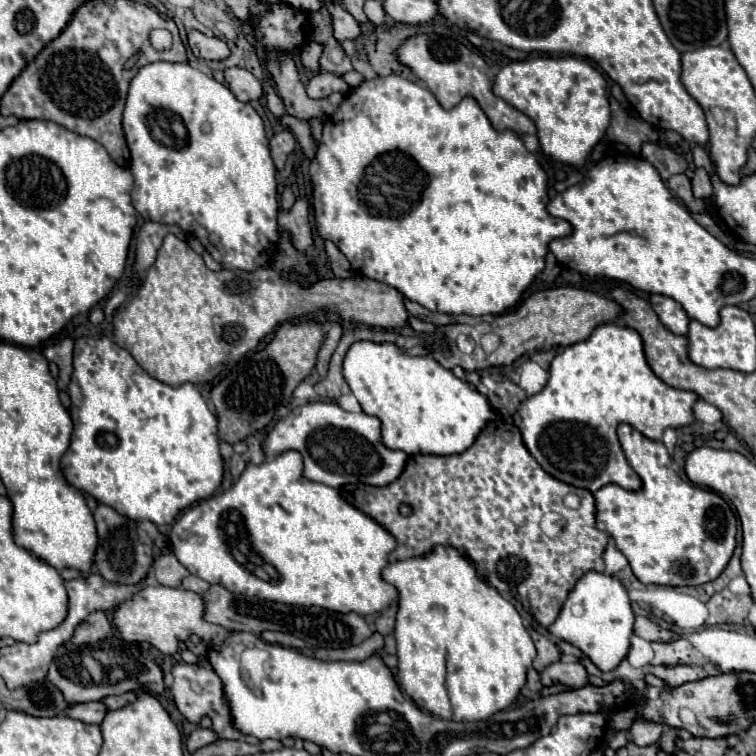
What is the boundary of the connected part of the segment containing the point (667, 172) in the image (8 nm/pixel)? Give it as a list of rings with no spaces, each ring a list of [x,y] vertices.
[[[646,143],[642,147],[642,157],[648,159],[652,165],[656,165],[656,169],[660,171],[664,181],[668,181],[676,173],[686,173],[686,169],[688,169],[688,161],[682,155],[676,155],[668,147]]]

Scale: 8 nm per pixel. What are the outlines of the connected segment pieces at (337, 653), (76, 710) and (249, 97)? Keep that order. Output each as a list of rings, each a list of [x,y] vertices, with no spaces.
[[[374,633],[360,645],[352,645],[346,649],[320,649],[316,651],[316,657],[326,661],[364,661],[372,657],[376,651],[380,651],[382,647],[384,647],[384,637],[380,633]]]
[[[96,701],[96,703],[74,703],[74,705],[70,705],[70,715],[74,719],[80,719],[84,723],[94,723],[94,725],[100,725],[102,723],[106,711],[108,711],[108,707],[104,703],[100,703],[100,701]]]
[[[230,67],[224,71],[224,79],[230,87],[230,91],[240,99],[240,101],[254,101],[262,97],[262,83],[246,69],[240,67]]]

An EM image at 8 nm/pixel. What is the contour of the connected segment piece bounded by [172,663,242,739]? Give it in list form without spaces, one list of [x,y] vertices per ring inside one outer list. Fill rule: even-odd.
[[[176,663],[172,667],[172,675],[174,675],[172,695],[174,695],[176,707],[188,721],[198,723],[204,715],[208,715],[212,719],[212,729],[218,733],[218,737],[222,737],[222,739],[242,739],[242,733],[238,733],[232,727],[230,709],[228,709],[228,703],[226,703],[224,691],[222,691],[222,681],[212,669],[198,667],[198,665],[188,665],[188,663]]]

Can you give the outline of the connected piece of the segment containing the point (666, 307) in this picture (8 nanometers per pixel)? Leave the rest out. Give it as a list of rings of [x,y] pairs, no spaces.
[[[652,295],[650,305],[656,309],[658,317],[664,321],[664,325],[668,325],[668,329],[672,329],[672,333],[676,333],[676,335],[688,333],[690,317],[678,301],[664,297],[664,295]]]

